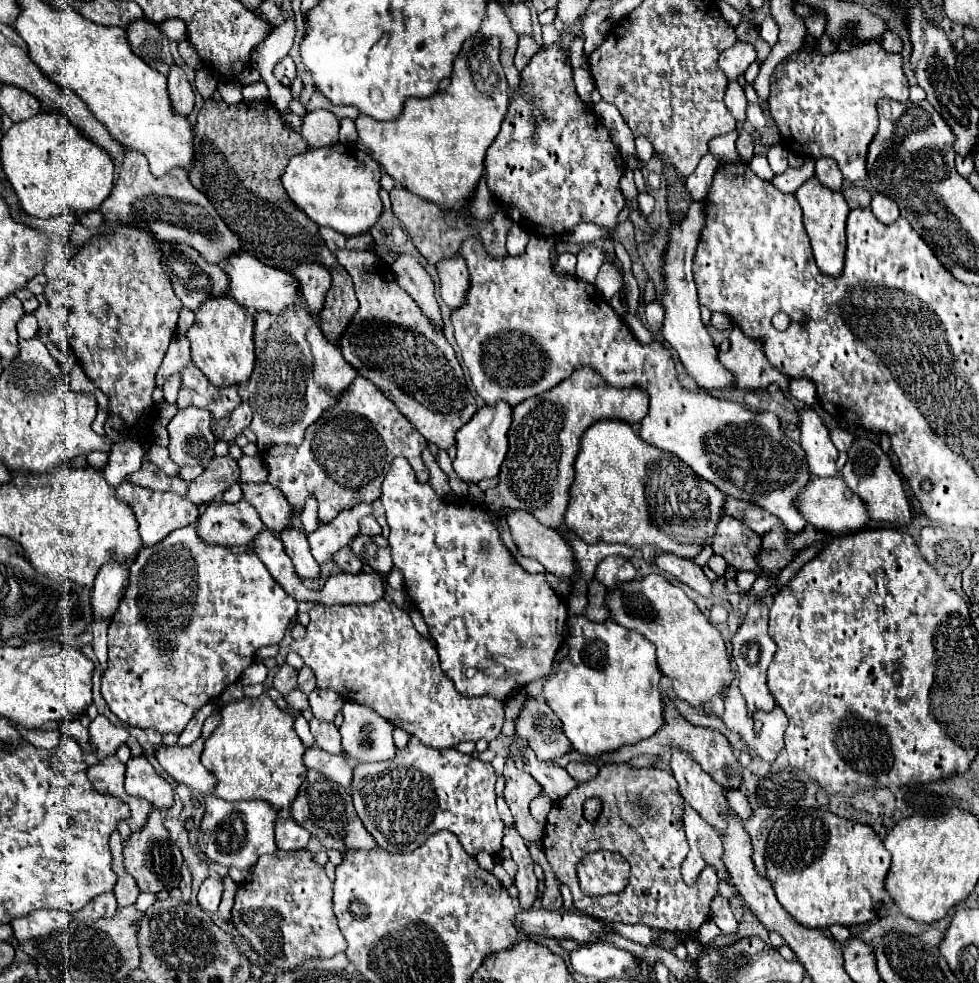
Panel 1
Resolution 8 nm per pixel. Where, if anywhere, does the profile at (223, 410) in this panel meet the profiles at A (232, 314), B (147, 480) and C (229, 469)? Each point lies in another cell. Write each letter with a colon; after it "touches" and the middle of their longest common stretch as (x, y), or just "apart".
A: touches (209, 379)
B: apart
C: apart

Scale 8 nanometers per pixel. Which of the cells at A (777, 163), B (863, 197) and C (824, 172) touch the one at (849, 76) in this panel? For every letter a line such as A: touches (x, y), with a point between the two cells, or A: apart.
A: touches (785, 147)
B: touches (855, 184)
C: touches (836, 165)

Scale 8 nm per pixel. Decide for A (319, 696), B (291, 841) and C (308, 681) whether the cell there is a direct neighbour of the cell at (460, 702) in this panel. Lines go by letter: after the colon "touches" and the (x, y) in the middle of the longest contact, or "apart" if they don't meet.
A: touches (333, 690)
B: apart
C: touches (313, 673)

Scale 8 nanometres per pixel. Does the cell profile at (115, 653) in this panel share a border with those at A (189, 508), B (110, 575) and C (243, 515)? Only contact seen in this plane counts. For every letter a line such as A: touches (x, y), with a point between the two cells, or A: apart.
A: touches (168, 534)
B: touches (123, 593)
C: touches (209, 542)

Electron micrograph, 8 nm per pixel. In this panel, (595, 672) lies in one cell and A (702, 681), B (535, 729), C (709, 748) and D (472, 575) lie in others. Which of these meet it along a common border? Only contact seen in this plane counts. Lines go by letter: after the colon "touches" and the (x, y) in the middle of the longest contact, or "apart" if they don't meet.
A: touches (646, 639)
B: touches (559, 720)
C: touches (661, 725)
D: touches (564, 629)

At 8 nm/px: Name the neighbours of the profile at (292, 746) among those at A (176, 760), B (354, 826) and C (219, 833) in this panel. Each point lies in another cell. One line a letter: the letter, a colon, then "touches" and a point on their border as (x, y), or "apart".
A: touches (207, 768)
B: touches (298, 790)
C: touches (246, 800)

